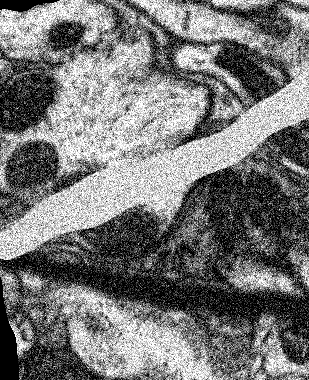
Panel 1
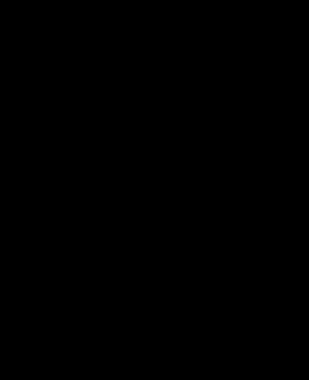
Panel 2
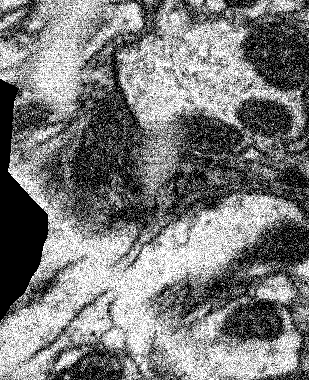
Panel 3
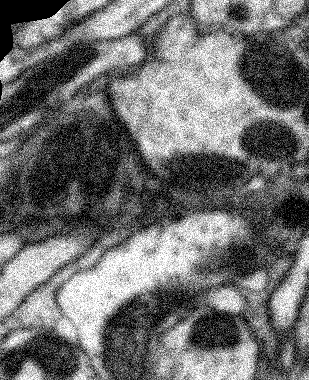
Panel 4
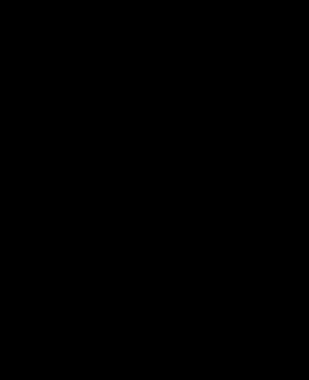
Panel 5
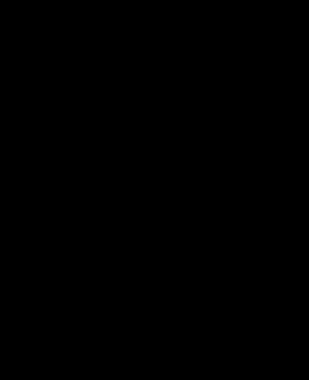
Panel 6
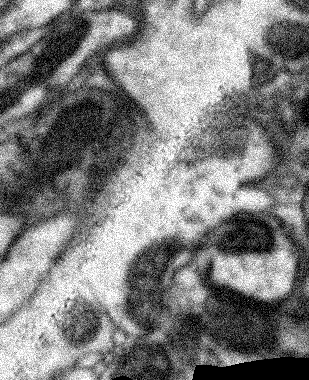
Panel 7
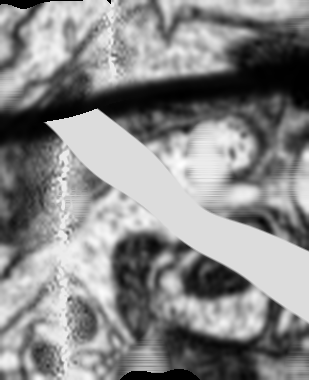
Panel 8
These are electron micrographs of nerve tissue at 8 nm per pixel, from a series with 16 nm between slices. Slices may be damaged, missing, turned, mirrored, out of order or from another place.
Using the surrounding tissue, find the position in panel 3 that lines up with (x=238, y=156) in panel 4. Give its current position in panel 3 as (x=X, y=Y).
(x=233, y=124)

